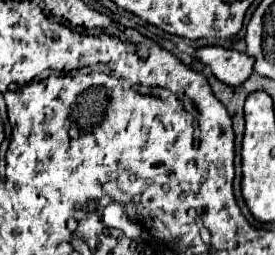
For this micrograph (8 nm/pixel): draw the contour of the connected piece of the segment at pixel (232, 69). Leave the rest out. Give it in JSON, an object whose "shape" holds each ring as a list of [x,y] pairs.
{"shape":[[[218,45],[200,47],[196,51],[196,59],[208,65],[212,73],[228,85],[242,85],[250,77],[254,67],[254,57]]]}

